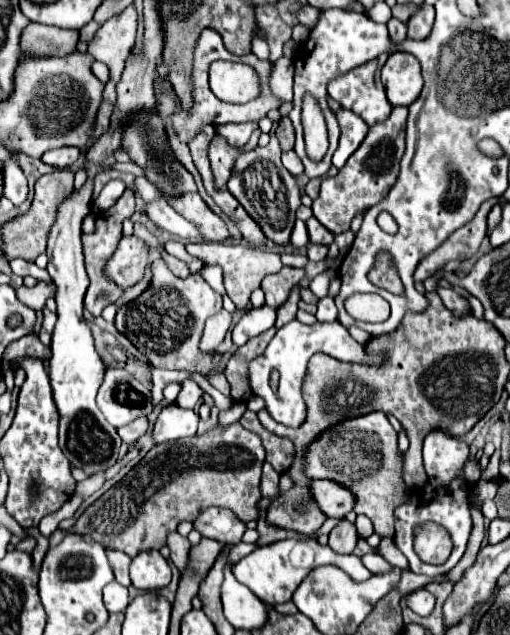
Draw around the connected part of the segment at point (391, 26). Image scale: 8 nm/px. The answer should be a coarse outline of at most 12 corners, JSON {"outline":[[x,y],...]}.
{"outline":[[392,18],[386,26],[392,44],[406,40],[406,24]]}

